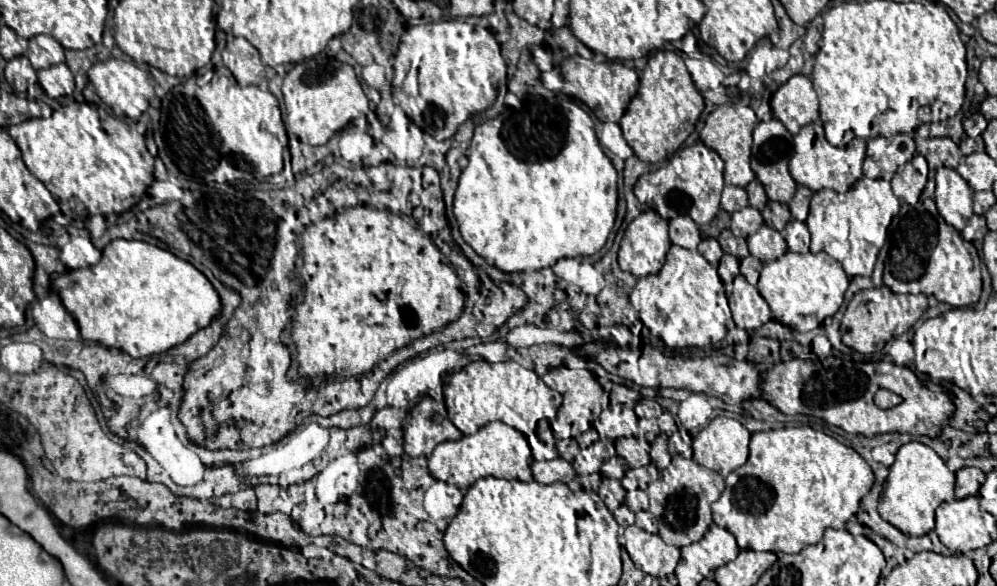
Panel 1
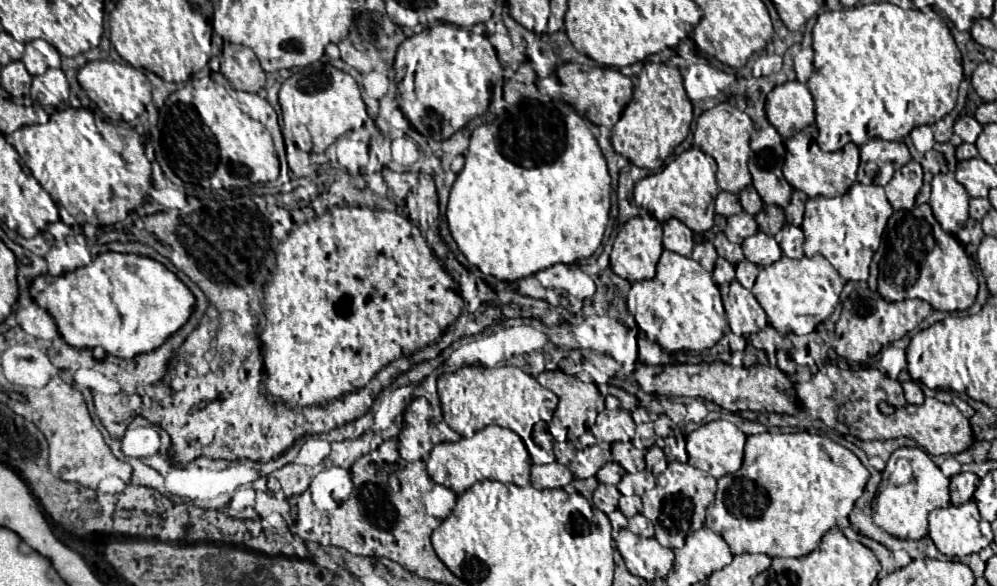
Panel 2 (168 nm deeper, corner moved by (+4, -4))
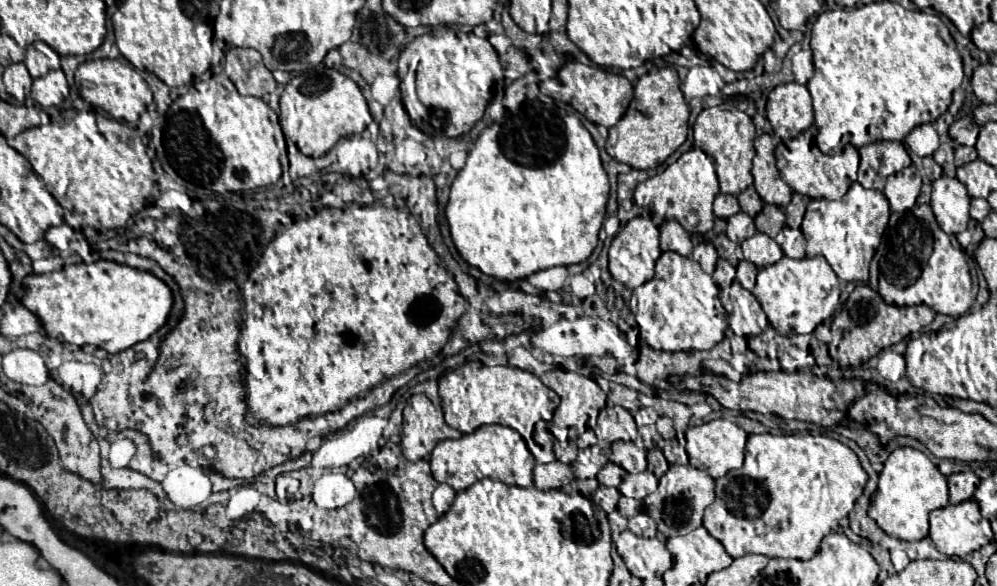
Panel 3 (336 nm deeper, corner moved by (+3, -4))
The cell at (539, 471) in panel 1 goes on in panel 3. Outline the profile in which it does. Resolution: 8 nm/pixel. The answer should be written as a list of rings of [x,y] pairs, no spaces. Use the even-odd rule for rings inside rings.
[[[555,460],[555,462],[549,462],[549,464],[537,464],[535,470],[533,470],[533,480],[535,480],[535,486],[539,490],[551,490],[551,488],[563,488],[567,486],[571,480],[575,478],[573,470]]]

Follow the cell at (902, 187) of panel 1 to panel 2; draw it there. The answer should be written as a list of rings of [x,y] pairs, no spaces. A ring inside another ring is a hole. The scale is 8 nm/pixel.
[[[908,162],[894,172],[894,178],[884,186],[886,196],[894,210],[910,210],[916,202],[916,194],[922,188],[922,166],[918,162]]]

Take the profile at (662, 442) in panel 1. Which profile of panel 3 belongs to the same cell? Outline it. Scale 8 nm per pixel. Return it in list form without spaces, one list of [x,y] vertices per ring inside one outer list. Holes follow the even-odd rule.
[[[654,448],[647,454],[648,468],[657,478],[661,478],[669,469],[670,464],[667,462],[664,454],[658,448]]]

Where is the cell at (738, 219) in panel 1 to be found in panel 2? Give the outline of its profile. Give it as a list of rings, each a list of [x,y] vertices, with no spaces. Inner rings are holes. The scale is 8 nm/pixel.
[[[740,212],[740,214],[734,214],[728,218],[728,226],[724,230],[726,238],[730,242],[742,242],[746,240],[748,236],[754,236],[758,232],[758,224],[754,220],[754,216],[746,214],[746,212]]]

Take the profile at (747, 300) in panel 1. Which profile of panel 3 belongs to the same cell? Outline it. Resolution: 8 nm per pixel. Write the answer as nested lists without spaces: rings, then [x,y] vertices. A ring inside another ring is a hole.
[[[733,282],[733,286],[721,289],[719,298],[729,316],[728,325],[735,335],[755,336],[769,326],[757,298],[739,282]]]

